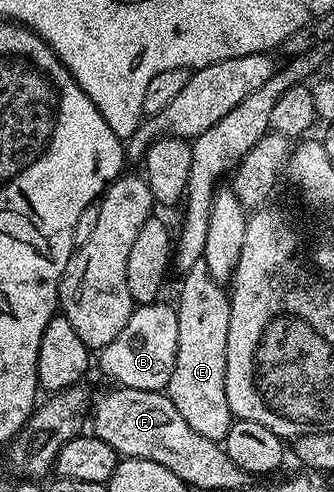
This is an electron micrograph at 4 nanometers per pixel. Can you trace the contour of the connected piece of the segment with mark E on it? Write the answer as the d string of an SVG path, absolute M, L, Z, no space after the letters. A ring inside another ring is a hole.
M204 259L194 262L194 266L190 266L190 270L183 273L181 280L184 281L180 284L180 304L177 303L175 305L175 310L178 314L178 358L174 366L174 374L170 378L166 389L166 395L172 399L174 406L178 406L178 414L182 414L182 418L186 418L190 430L198 430L198 434L202 434L202 438L210 438L217 442L223 442L234 419L232 411L230 410L230 402L226 402L226 334L230 334L230 306L232 305L230 292L221 281L212 277L210 270L206 270L206 262Z

